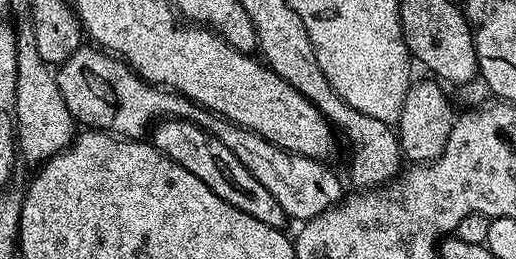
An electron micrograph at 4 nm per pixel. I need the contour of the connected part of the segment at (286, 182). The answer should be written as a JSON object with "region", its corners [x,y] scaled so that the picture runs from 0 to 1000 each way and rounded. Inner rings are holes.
{"region":[[[182,174],[153,181],[132,236],[124,236],[109,274],[112,340],[140,432],[145,463],[161,494],[205,506],[240,537],[275,537],[297,479],[318,459],[362,459],[388,483],[419,544],[457,591],[457,622],[535,761],[543,807],[550,807],[556,849],[591,853],[643,807],[663,780],[667,734],[655,676],[638,625],[589,606],[558,575],[543,575],[527,544],[461,490],[434,444],[419,444],[386,413],[382,398],[357,378],[343,351],[316,344],[273,305],[252,255],[225,212],[207,208]]]}

